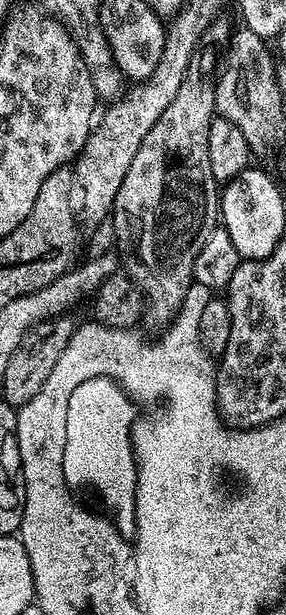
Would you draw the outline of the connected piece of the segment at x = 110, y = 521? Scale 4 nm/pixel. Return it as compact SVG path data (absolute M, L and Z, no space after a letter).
M94 376L84 378L73 386L73 390L69 391L69 398L66 398L65 404L65 420L64 420L64 435L61 438L61 463L58 466L61 469L61 478L63 484L71 494L71 500L75 500L75 504L79 504L79 508L83 508L83 512L91 512L91 516L99 516L111 528L115 527L119 532L119 538L128 546L135 546L139 532L139 488L141 487L140 471L137 466L136 458L133 452L132 445L132 430L135 428L143 428L146 423L152 422L151 412L145 402L133 401L125 393L124 390L117 384L111 376Z

